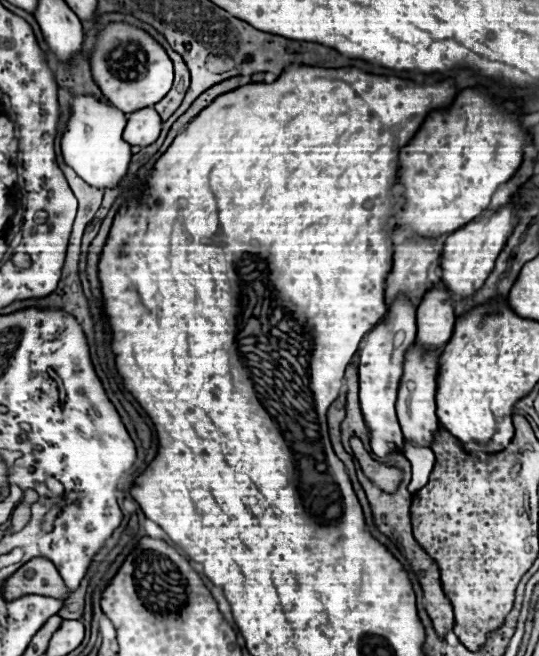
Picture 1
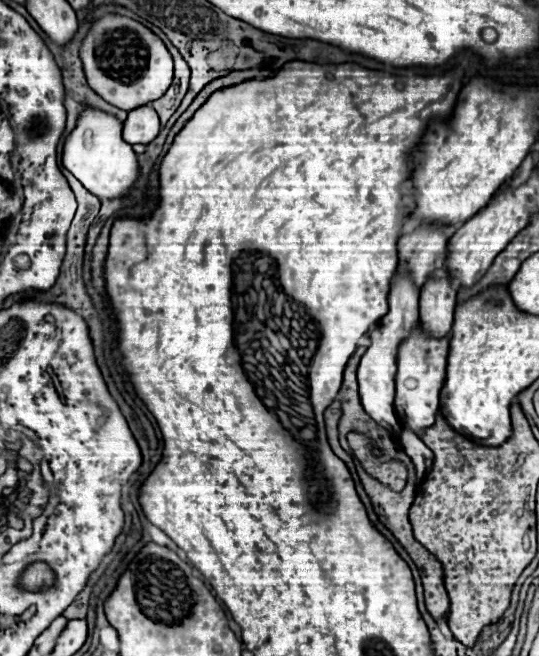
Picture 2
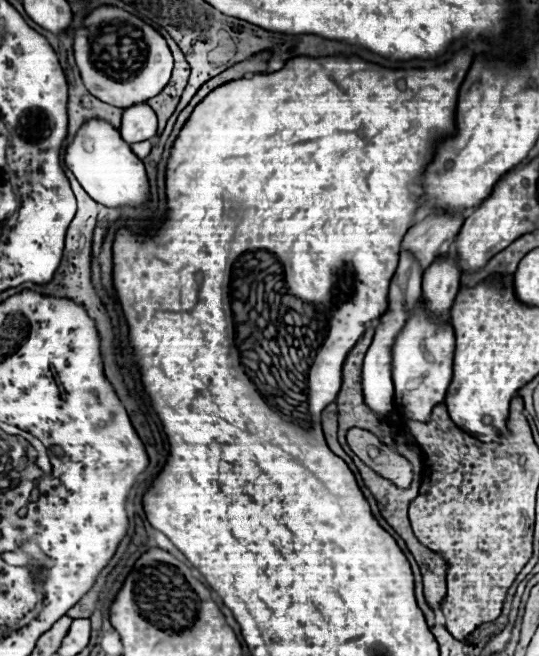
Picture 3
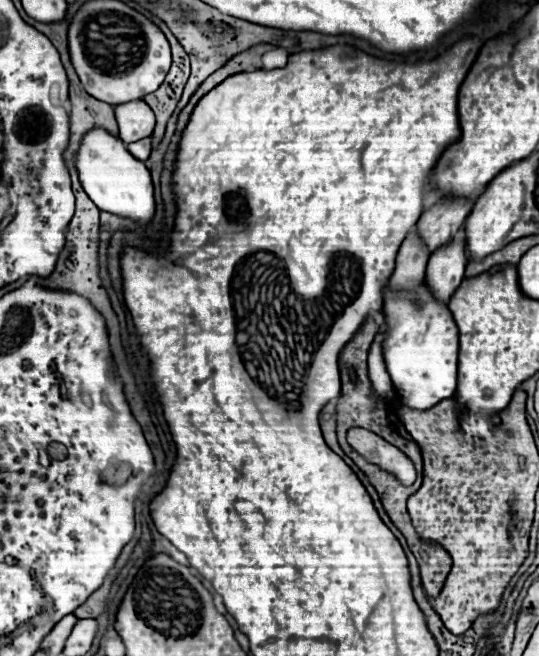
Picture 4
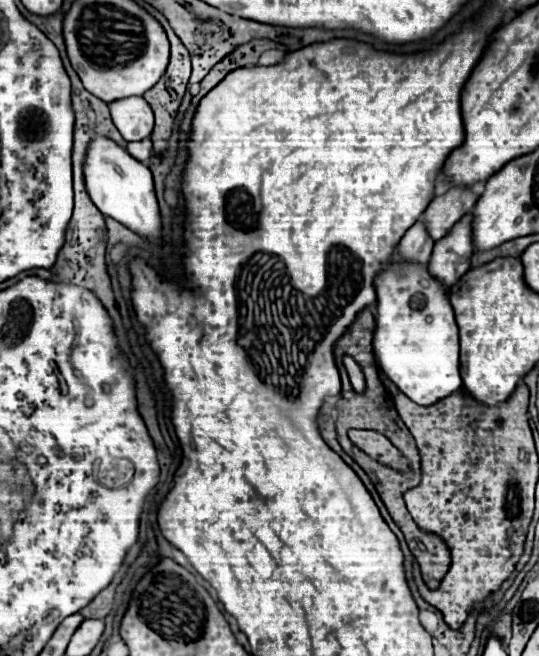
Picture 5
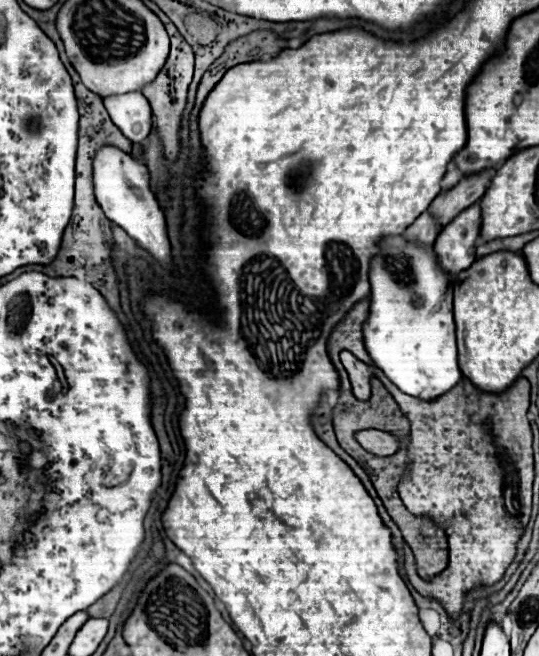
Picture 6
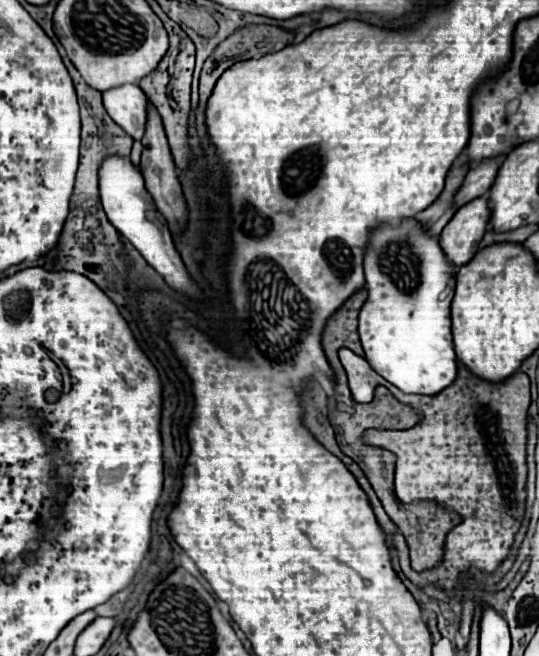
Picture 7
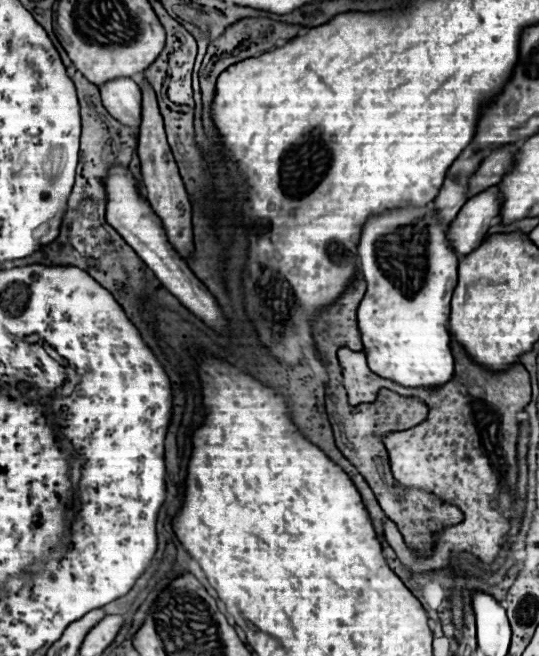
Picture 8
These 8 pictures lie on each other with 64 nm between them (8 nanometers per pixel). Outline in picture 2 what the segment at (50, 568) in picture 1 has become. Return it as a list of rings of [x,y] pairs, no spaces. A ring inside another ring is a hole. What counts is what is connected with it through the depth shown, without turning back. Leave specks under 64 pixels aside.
[[[32,562],[22,572],[20,582],[22,582],[20,584],[22,590],[40,592],[40,590],[52,588],[52,584],[56,582],[56,574],[54,574],[54,570],[50,570],[50,566],[46,562]]]

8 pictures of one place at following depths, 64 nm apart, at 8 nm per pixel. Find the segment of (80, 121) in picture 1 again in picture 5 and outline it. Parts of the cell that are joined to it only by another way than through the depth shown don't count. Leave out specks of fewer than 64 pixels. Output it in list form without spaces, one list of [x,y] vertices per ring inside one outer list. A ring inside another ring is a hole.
[[[92,138],[92,146],[88,146],[88,158],[84,158],[84,182],[92,202],[102,214],[122,222],[136,234],[158,242],[160,214],[152,172],[148,166],[132,158],[124,146],[116,146],[116,142],[112,142],[110,138]]]

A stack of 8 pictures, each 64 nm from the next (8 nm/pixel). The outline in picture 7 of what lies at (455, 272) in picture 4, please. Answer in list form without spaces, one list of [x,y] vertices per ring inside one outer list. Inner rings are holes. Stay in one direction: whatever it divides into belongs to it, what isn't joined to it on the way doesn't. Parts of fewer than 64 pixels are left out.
[[[482,196],[476,198],[476,202],[468,202],[468,206],[460,208],[458,214],[452,216],[452,222],[444,226],[438,242],[446,258],[454,262],[456,268],[468,264],[476,254],[478,242],[486,234],[488,218],[488,200],[486,196]]]

